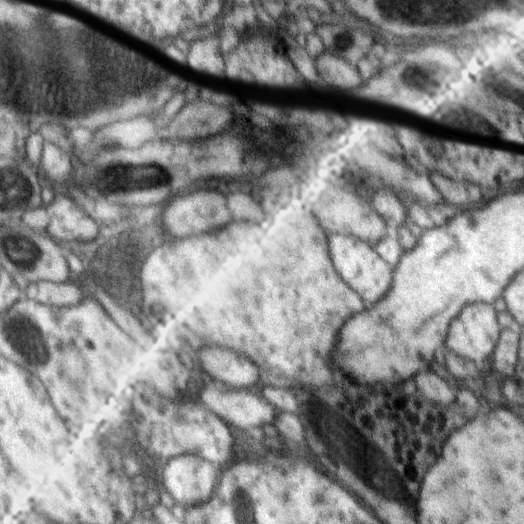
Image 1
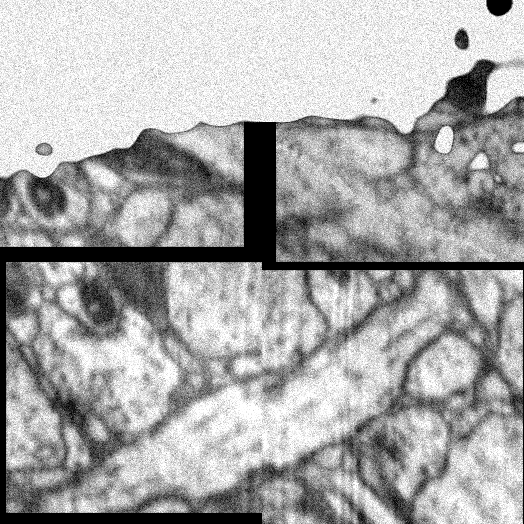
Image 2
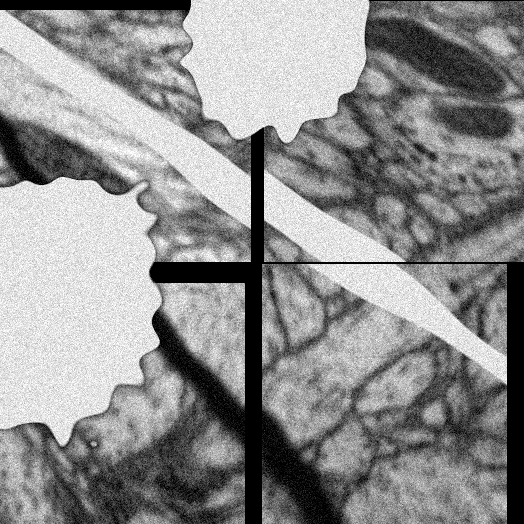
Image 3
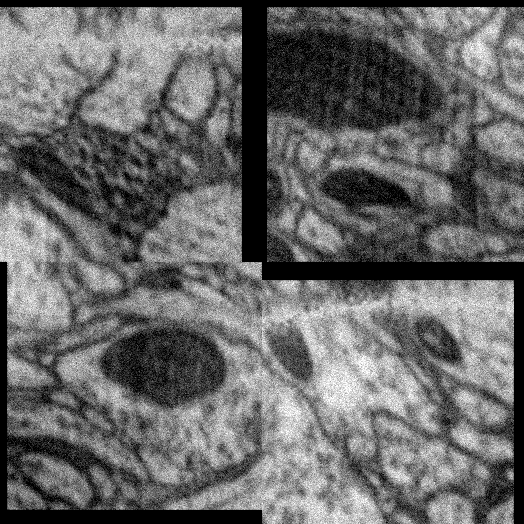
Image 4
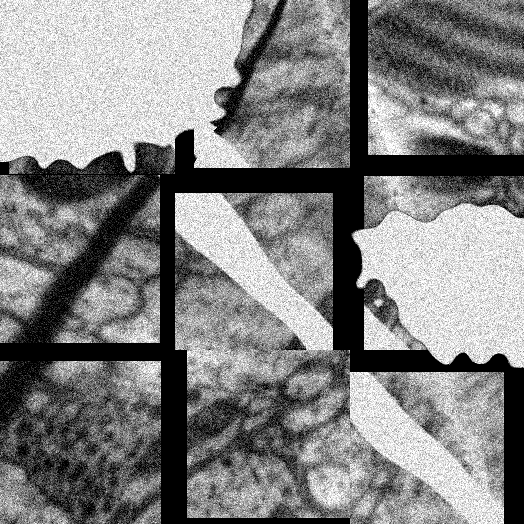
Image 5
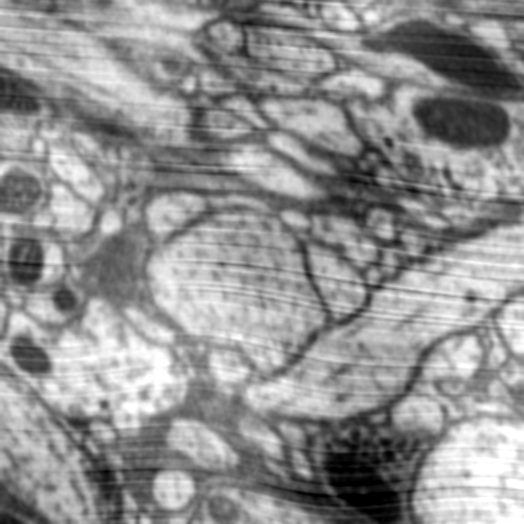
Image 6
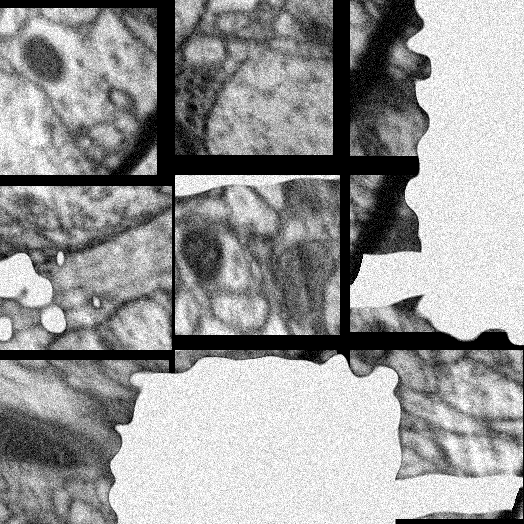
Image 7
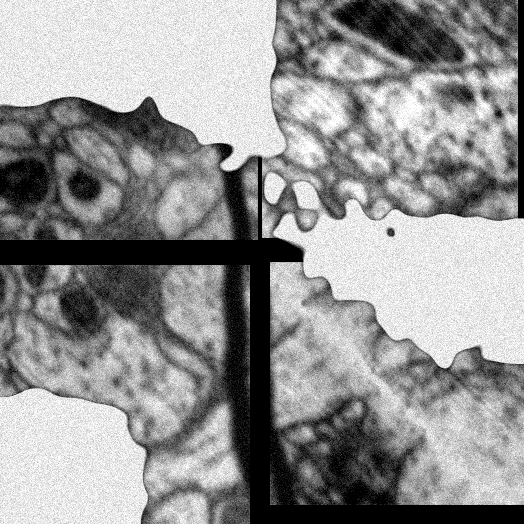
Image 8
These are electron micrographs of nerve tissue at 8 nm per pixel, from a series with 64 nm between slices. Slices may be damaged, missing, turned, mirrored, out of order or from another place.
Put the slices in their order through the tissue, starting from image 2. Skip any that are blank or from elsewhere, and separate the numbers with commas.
2, 8, 3, 6, 7, 1, 4, 5

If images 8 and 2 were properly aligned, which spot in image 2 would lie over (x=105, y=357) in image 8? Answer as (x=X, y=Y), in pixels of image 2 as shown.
(x=117, y=348)

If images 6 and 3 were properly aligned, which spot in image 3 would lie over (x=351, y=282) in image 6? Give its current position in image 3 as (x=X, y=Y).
(x=313, y=312)

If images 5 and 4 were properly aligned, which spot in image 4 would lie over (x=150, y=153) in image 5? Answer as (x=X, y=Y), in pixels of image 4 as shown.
(x=112, y=363)

